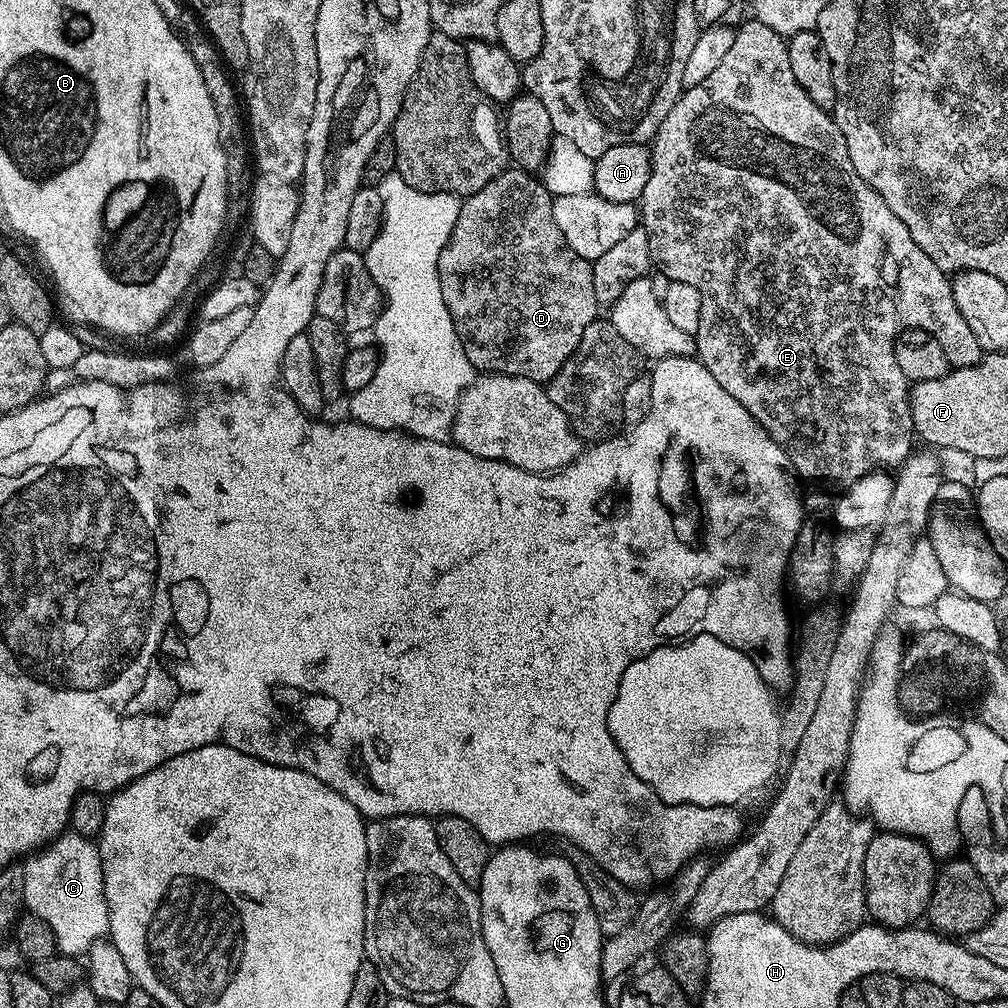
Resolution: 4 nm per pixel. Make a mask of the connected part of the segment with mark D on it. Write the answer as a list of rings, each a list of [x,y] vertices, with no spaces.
[[[519,166],[509,167],[507,170],[499,172],[482,190],[478,190],[473,196],[463,197],[458,214],[458,222],[454,222],[454,230],[446,242],[446,246],[440,251],[438,258],[438,282],[442,286],[442,298],[446,302],[446,310],[450,310],[450,318],[458,330],[458,338],[466,350],[466,358],[470,358],[473,369],[480,374],[499,374],[502,376],[517,376],[533,380],[535,384],[543,385],[554,378],[558,370],[574,354],[578,342],[582,342],[582,334],[586,331],[586,326],[597,319],[598,305],[594,294],[594,278],[592,277],[592,266],[589,261],[584,260],[562,238],[562,230],[558,230],[558,224],[554,222],[552,213],[553,195],[544,189],[543,183],[536,180],[531,171]]]

